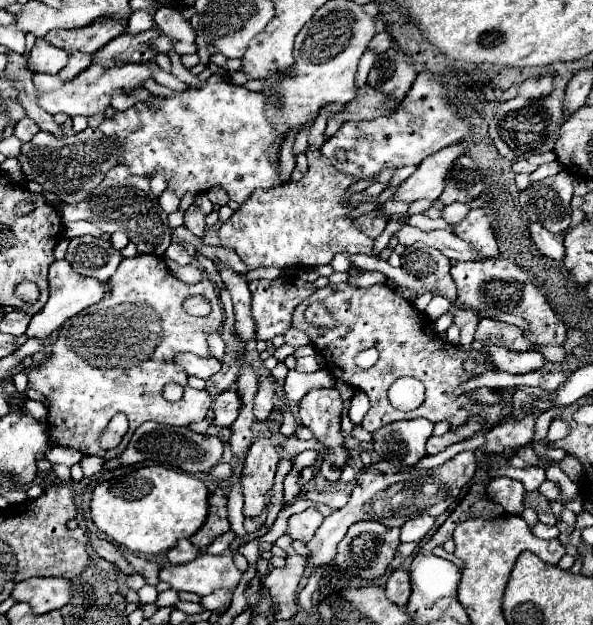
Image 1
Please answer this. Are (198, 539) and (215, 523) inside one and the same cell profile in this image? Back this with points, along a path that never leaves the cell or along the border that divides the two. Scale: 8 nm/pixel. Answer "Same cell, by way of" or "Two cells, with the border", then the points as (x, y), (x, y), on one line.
Same cell, by way of (206, 530)

